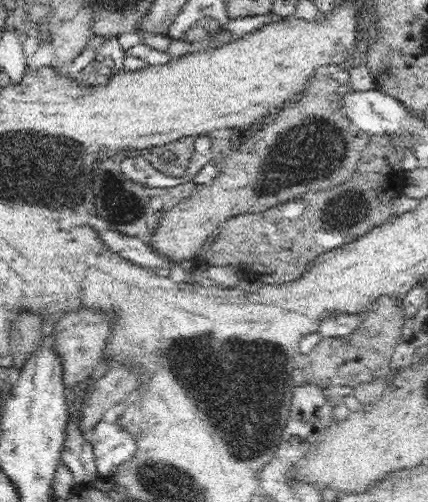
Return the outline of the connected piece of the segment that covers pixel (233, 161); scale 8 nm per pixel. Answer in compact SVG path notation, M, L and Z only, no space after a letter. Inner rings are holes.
M324 69L316 70L301 95L284 102L272 123L260 127L252 139L240 145L240 149L234 151L220 165L220 175L215 177L210 185L195 185L190 197L178 202L164 214L152 237L153 251L178 265L181 261L196 260L204 243L212 238L219 225L228 218L245 213L263 212L271 206L300 199L309 191L334 189L348 180L371 137L368 132L358 129L340 108L342 97L352 91L350 82L340 85Z

